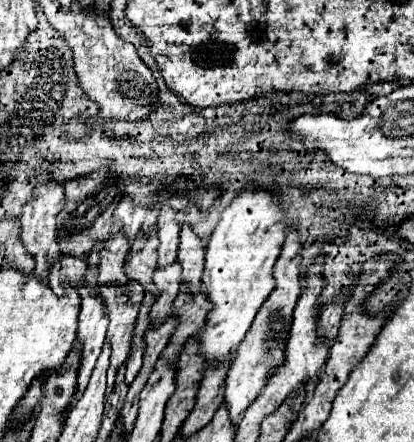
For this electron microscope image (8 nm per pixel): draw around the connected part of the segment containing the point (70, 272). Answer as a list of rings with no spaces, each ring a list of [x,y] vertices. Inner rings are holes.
[[[62,256],[60,260],[54,260],[50,264],[50,286],[54,288],[54,292],[62,292],[62,280],[70,280],[76,286],[76,282],[80,278],[86,278],[90,282],[90,288],[94,288],[98,276],[98,268],[90,268],[88,266],[88,258],[76,258],[76,256]]]

